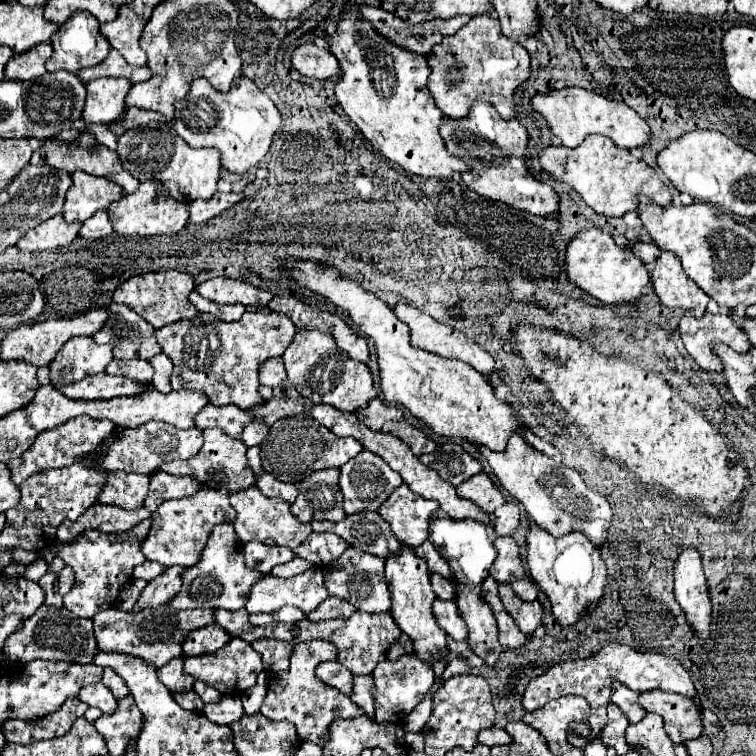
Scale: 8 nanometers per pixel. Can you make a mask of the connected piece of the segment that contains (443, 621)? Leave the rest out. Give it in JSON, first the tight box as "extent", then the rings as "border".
{"extent":[434,600,468,640],"border":[[[436,600],[434,602],[434,616],[438,626],[454,640],[466,640],[468,638],[468,630],[466,624],[460,616],[460,610],[456,608],[454,602],[444,602],[444,600]]]}

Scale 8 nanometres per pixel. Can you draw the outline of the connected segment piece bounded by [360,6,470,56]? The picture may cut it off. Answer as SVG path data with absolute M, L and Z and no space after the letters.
M360 6L360 16L374 20L372 24L376 26L378 32L384 32L384 36L390 36L396 44L422 56L426 56L428 50L440 44L446 34L456 34L470 20L470 16L454 16L452 20L430 20L424 24L408 24L406 20L400 20L390 12L372 6Z

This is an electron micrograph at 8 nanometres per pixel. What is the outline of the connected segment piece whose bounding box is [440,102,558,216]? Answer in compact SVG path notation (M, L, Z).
M474 102L470 114L464 120L444 118L440 126L440 136L448 152L468 164L470 170L462 174L462 184L466 184L466 188L490 200L520 208L524 212L540 216L556 212L558 194L548 184L534 180L534 176L524 166L524 148L528 144L528 132L518 120L504 120L490 104Z

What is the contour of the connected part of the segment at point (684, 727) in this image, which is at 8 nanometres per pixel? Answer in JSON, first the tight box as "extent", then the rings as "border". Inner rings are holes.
{"extent":[640,688,702,744],"border":[[[656,688],[640,694],[640,706],[646,712],[654,712],[664,718],[664,728],[674,744],[682,744],[702,734],[700,710],[694,700],[680,694],[664,694]]]}

